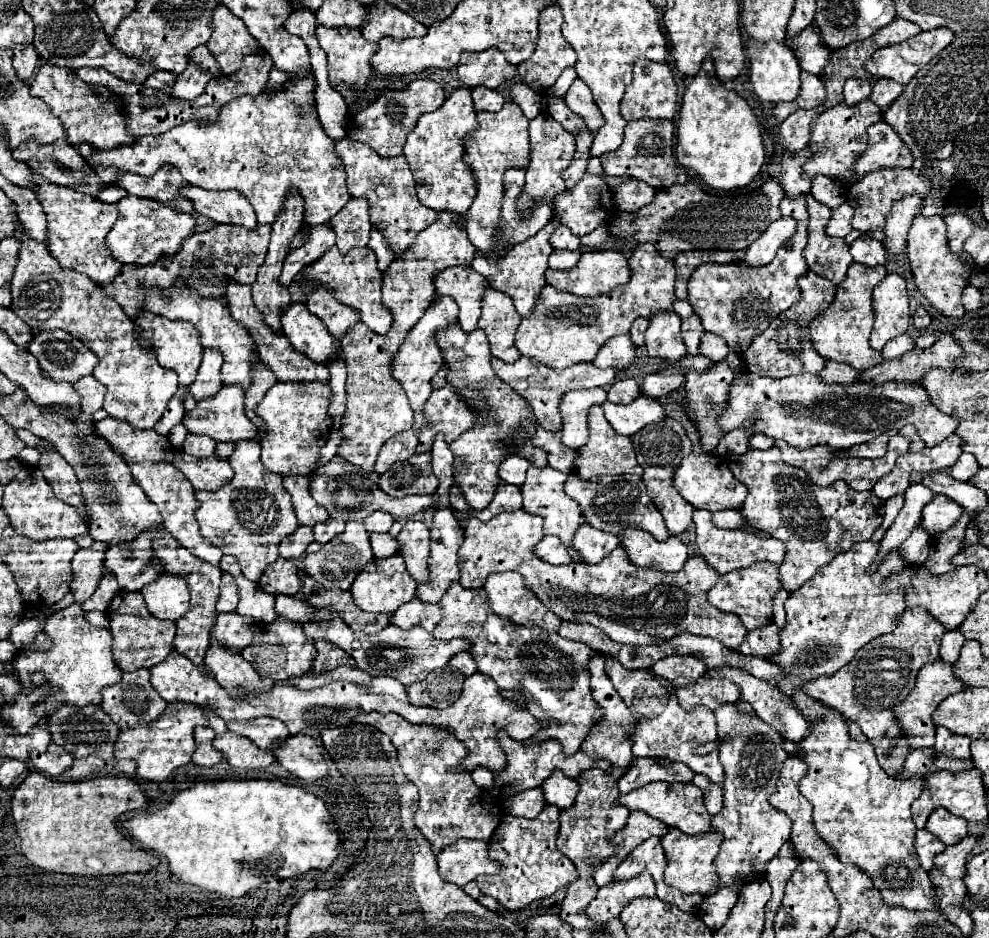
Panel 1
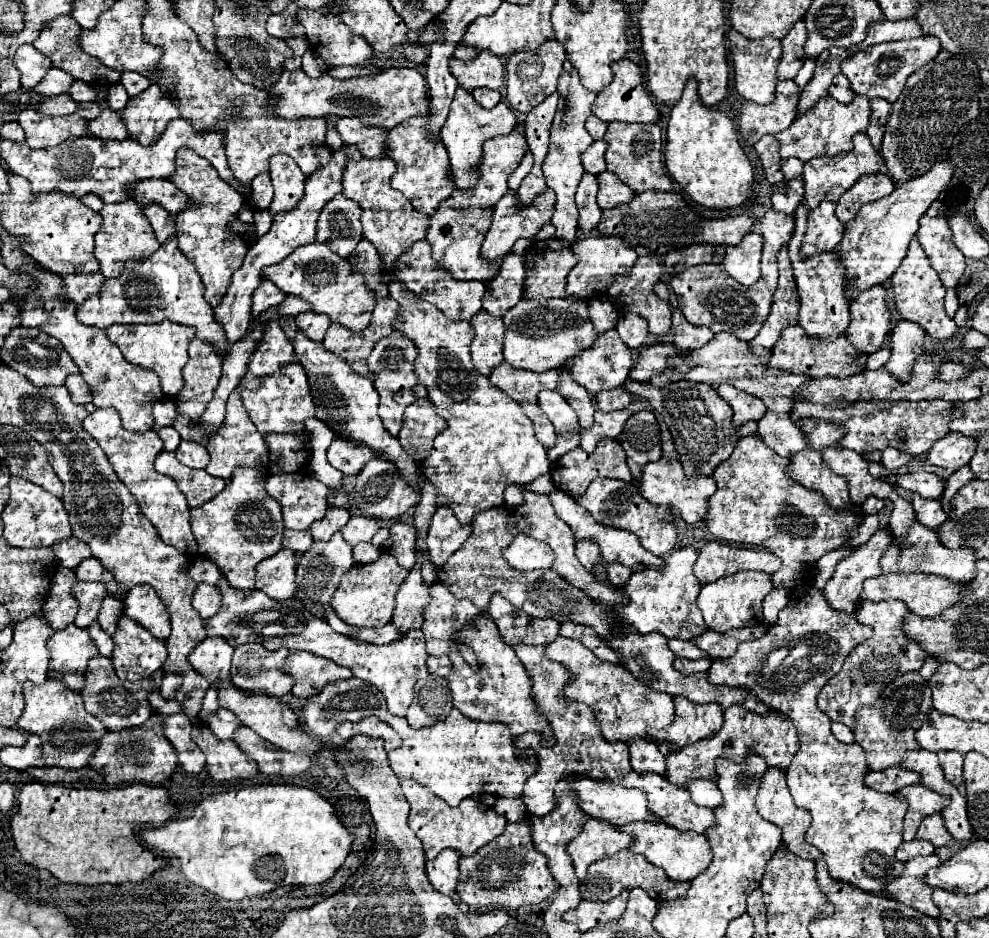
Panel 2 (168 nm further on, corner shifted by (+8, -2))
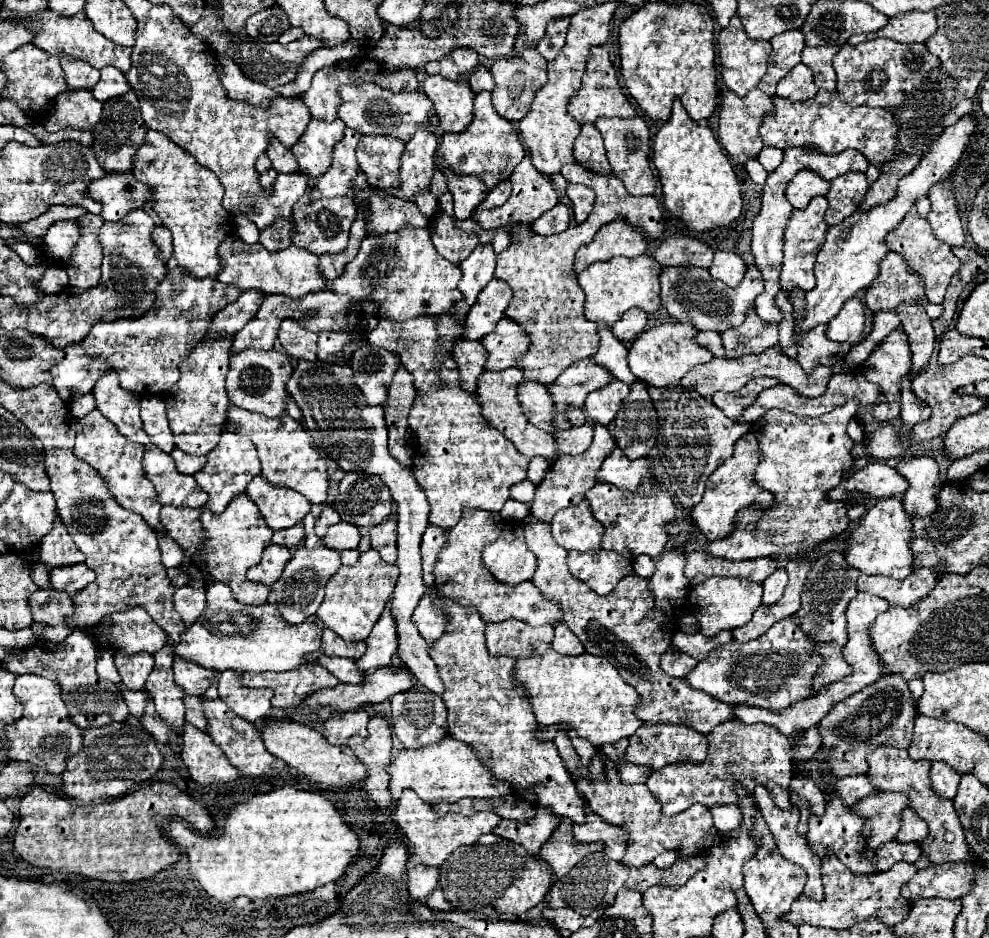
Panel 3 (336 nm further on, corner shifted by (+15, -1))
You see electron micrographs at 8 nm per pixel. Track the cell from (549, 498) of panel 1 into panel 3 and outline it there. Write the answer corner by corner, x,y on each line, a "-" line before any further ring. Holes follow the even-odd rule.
526,516
522,528
528,548
538,558
532,582
546,600
560,604
562,622
566,622
568,628
580,638
584,650
612,660
622,680
638,692
640,700
634,708
636,718
644,724
684,724
702,734
708,734
714,726
734,718
730,704
712,700
710,696
704,696
704,692
688,688
684,680
662,672
660,656
671,645
674,628
666,614
656,608
654,594
648,588
648,578
632,572
632,576
624,576
610,594
596,596
590,588
586,588
586,584
580,584
580,580
570,574
566,566
568,552
554,544
550,524
540,524
540,520

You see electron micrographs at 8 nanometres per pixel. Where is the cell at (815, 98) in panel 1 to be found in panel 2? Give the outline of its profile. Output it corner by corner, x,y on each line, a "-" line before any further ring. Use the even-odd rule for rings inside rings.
793,79
779,81
777,99
769,105
745,101
739,115
739,131
747,143
757,143
763,135
775,135
789,127
797,113
799,85

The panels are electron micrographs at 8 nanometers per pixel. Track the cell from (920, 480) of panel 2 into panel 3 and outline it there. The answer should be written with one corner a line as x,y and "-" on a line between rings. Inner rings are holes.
870,462
864,468
852,468
852,474
842,478
842,482
828,492
828,500
832,502
852,502
852,494
864,494
872,500
884,500
892,496
904,494
908,488
908,480
904,476
896,474
894,468
878,462

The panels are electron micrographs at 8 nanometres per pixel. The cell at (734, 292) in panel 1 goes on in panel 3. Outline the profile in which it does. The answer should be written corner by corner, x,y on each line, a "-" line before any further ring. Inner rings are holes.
678,266
678,268
662,268
660,272
662,306
676,322
690,322
698,330
724,332
728,328
740,326
744,322
746,310
754,306
754,300
762,290
764,282
760,280
760,272
756,272
756,266
748,266
742,284
736,288
728,288
724,286
724,282
714,280
706,268

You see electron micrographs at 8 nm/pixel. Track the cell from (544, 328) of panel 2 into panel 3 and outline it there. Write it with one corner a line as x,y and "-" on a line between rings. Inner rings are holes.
502,318
496,328
480,342
488,352
484,370
504,370
508,366
516,366
516,360
526,354
530,344
522,328
514,320
506,318

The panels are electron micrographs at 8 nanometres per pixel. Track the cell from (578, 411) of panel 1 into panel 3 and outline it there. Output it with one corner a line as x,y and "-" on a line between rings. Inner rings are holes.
522,380
518,384
518,402
528,422
550,434
556,434
558,430
552,428
554,404
550,398
552,396
546,386
538,384
536,380

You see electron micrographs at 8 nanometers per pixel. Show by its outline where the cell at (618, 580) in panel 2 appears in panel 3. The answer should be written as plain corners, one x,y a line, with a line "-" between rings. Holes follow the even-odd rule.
601,549
597,552
568,552
568,568
572,572
572,576
576,576
578,580
582,580
592,592
604,596
608,592
612,592
612,588
628,574
632,574
632,562
624,556
620,556
612,550

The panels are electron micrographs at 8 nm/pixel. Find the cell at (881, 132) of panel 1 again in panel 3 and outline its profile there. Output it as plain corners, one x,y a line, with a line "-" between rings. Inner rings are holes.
800,170
786,186
784,196
788,198
788,202
798,208
804,210
808,206
808,202
814,196
826,196
828,192
828,184
826,180
820,180
812,170

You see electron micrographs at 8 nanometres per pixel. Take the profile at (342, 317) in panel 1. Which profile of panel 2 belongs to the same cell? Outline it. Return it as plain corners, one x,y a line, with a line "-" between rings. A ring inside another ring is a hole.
305,311
305,313
299,313
295,317
295,323
299,329
303,329
307,333
309,339
315,339
315,341
323,341
329,325
331,325
331,319
325,315
325,313
315,313
315,311

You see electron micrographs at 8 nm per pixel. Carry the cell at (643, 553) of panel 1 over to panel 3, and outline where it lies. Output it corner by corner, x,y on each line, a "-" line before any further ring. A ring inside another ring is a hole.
584,500
572,508
556,512
552,518
552,536
564,550
588,552
600,550
600,540
604,536
602,524
592,516
590,504

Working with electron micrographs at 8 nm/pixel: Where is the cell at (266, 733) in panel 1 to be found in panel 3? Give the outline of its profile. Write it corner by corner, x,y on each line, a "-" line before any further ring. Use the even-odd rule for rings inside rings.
188,708
186,710
186,722
194,724
200,730
206,730
206,718
204,718
204,714
202,714
200,708

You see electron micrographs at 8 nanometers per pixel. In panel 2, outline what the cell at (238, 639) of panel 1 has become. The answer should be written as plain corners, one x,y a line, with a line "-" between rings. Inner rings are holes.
207,637
189,653
187,659
209,679
209,683
213,683
215,677
223,677
225,681
229,679
231,657
233,649
225,637

